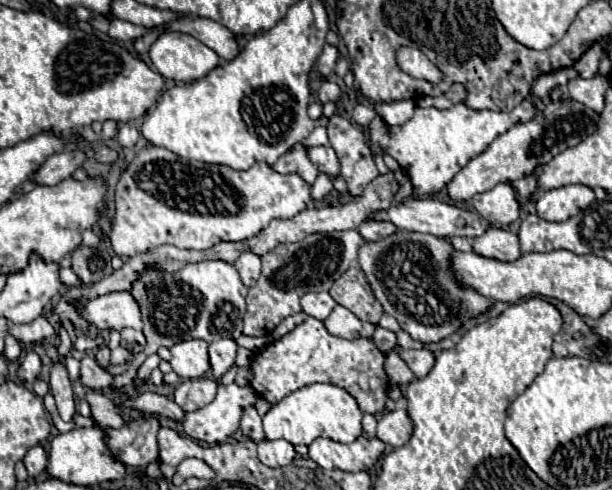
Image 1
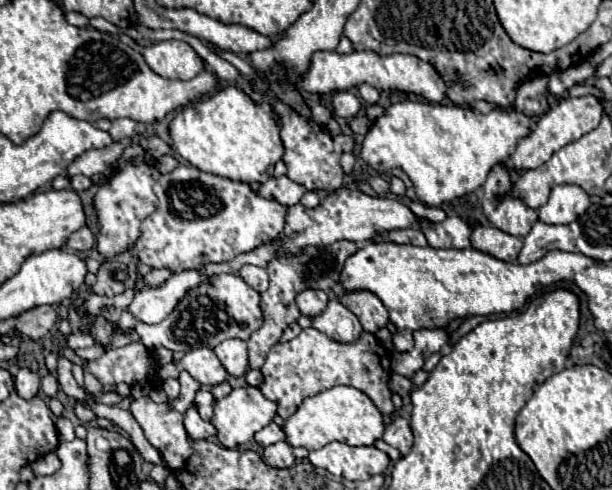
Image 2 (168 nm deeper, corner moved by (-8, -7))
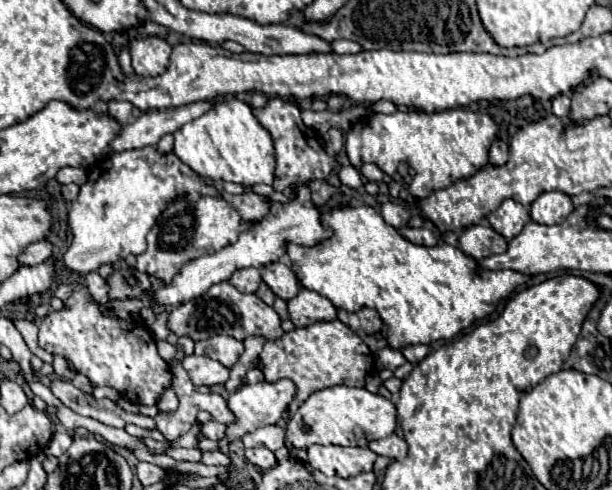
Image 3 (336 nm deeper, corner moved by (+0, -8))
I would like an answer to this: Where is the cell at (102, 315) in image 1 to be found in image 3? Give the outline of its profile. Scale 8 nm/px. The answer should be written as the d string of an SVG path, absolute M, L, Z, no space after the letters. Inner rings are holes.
M302 201L274 203L270 207L270 213L258 225L254 225L254 229L246 229L246 233L242 233L240 239L234 245L224 247L218 253L204 255L204 257L198 257L194 261L188 261L182 267L182 271L174 277L174 283L170 287L162 285L154 293L154 297L156 297L156 301L160 301L168 307L176 305L176 303L182 303L182 301L190 301L190 299L200 297L202 293L206 293L212 285L226 281L236 269L262 267L262 265L278 261L286 253L286 243L312 247L312 245L324 241L330 235L332 235L332 231L322 221L322 209L316 207L314 203L310 203L310 205L306 205L306 201L304 203Z

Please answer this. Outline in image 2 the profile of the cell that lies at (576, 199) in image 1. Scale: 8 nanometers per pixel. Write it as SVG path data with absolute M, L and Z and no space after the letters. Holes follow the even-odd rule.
M562 184L552 190L550 200L538 210L538 214L544 224L570 224L582 216L590 204L590 196L582 188L574 184Z

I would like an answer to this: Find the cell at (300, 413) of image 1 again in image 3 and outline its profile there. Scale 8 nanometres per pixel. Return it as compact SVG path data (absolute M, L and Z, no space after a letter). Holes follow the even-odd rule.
M346 385L316 391L304 401L286 425L286 439L296 449L310 445L358 445L368 447L374 439L384 439L396 431L398 415L390 399L370 393L368 389L352 389Z

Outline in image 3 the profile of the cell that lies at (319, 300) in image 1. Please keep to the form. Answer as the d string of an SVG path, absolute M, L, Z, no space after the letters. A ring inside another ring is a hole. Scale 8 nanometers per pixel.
M274 261L270 265L264 265L260 269L262 273L262 281L278 295L282 297L284 301L292 299L298 289L300 289L300 283L298 283L298 277L294 275L294 271L286 265L286 263L280 263L280 261Z

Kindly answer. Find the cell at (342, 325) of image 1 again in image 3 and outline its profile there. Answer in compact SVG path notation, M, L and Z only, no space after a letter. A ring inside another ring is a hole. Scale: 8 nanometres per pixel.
M302 287L298 295L288 301L288 315L296 327L306 327L316 321L336 319L336 307L320 293Z

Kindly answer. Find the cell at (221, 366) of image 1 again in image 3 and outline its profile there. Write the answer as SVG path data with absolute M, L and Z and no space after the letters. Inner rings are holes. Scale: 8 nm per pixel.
M228 335L208 337L206 341L196 341L194 345L196 355L206 355L210 359L216 359L226 367L232 367L242 355L242 351L244 351L242 341L236 341L234 337L228 337Z

